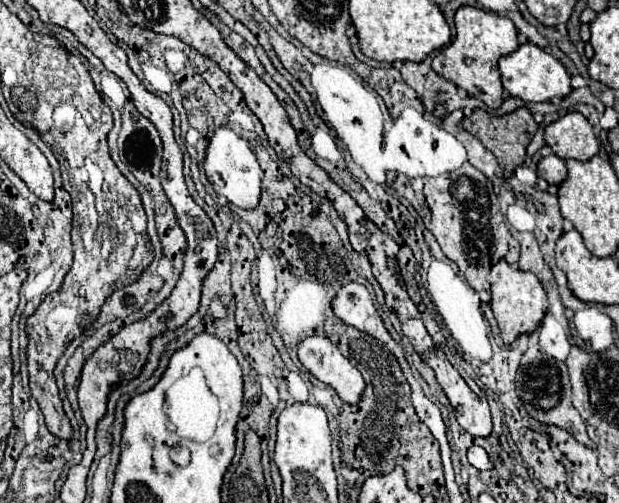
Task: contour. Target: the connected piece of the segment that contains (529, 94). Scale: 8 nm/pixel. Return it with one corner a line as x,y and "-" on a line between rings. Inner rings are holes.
534,43
520,45
514,53
502,57
498,65
500,65
504,89
512,97
520,97
530,103
542,103
542,101
552,101
554,97
566,97
572,91
570,75
566,71
566,67

